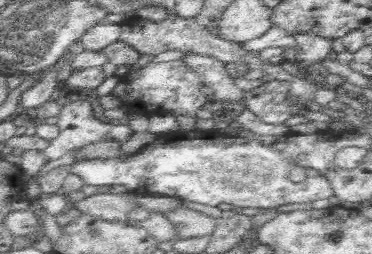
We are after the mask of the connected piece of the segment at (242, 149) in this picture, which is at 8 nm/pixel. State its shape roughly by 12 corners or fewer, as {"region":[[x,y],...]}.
{"region":[[218,131],[169,132],[126,160],[72,164],[88,186],[218,208],[335,196],[284,154]]}

